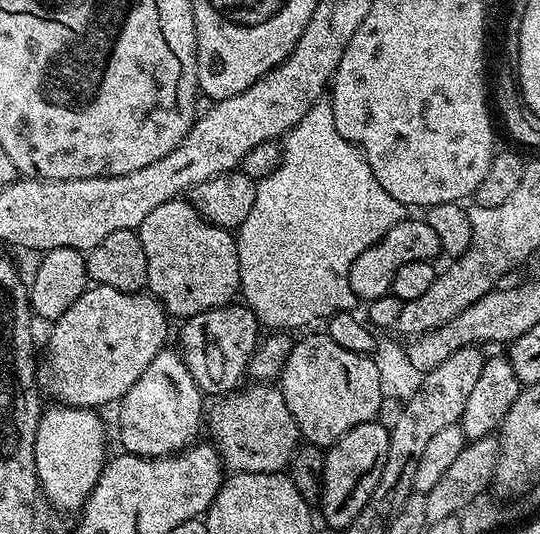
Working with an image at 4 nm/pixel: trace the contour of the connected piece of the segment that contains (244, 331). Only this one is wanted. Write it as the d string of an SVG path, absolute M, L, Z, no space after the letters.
M234 302L225 305L223 308L212 308L206 312L200 312L188 317L181 328L181 344L179 351L185 360L187 370L191 372L191 378L199 385L202 393L206 397L220 398L236 389L242 383L241 379L246 379L249 371L249 361L252 360L254 352L257 350L259 335L259 321L257 315L252 312L244 303Z

